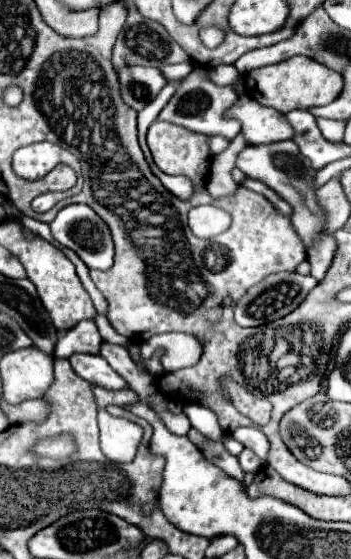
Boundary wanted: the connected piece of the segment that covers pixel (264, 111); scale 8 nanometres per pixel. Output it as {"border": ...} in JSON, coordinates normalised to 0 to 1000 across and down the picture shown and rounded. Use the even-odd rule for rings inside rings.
{"border":[[[692,168],[681,182],[647,197],[647,208],[687,215],[687,240],[715,261],[829,250],[835,243],[835,229],[801,200],[744,190],[726,175],[709,175],[704,168]]]}

